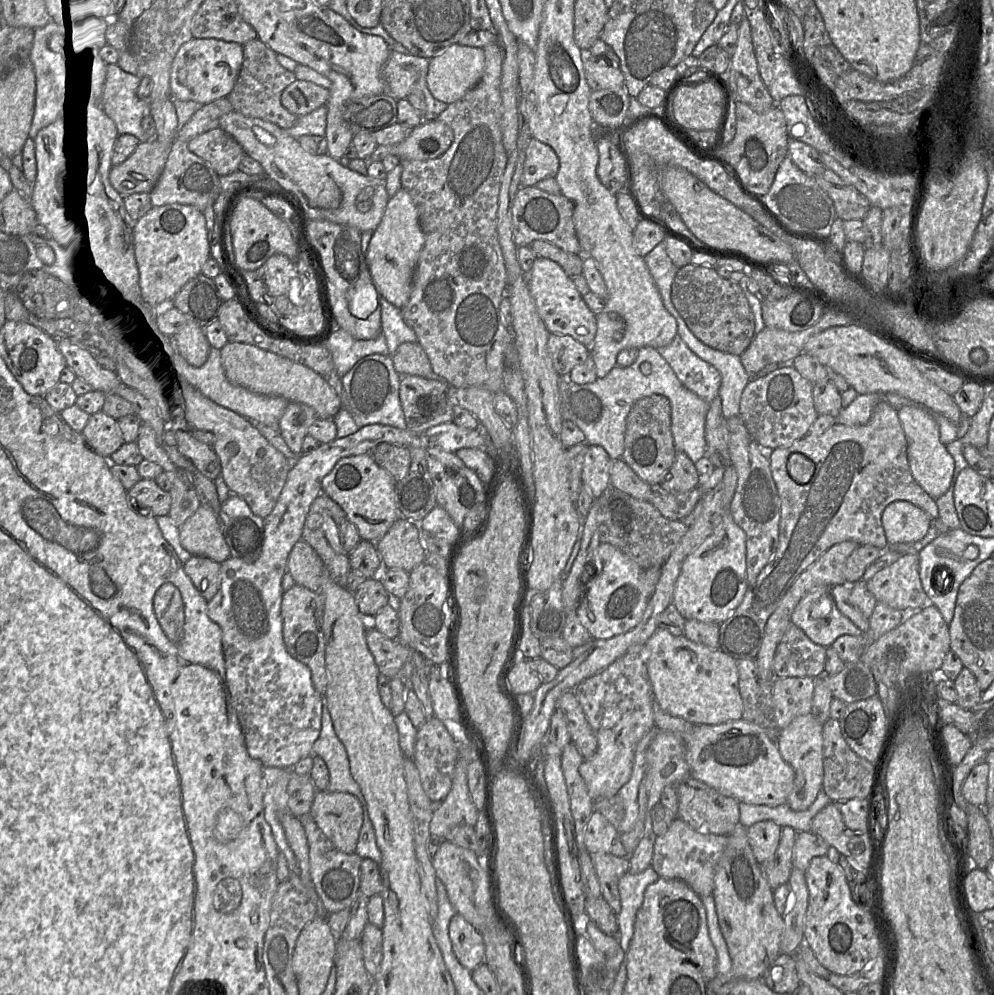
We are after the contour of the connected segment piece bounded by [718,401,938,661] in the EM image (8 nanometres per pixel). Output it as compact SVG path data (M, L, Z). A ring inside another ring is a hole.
M881 401L875 405L870 419L864 425L846 426L835 423L821 435L807 434L789 446L776 448L767 453L780 501L778 548L774 557L757 576L755 583L747 587L739 606L720 624L718 648L720 651L735 661L755 659L770 615L798 576L833 545L850 540L859 546L870 545L886 550L889 544L882 526L882 514L889 504L895 501L907 501L926 511L931 519L938 518L935 500L912 476L906 450L906 438L897 410L887 401ZM792 453L805 455L815 465L814 475L806 484L796 483L787 472L786 463Z

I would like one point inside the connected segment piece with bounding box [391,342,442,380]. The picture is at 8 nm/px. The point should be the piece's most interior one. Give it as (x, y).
(409, 359)

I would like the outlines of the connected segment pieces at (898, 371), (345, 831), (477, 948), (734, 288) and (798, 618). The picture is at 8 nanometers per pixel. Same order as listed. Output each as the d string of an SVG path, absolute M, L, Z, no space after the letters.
M851 324L831 327L811 337L805 344L803 352L816 357L824 366L831 367L843 376L858 394L898 394L959 426L963 414L952 396L924 377L914 366L912 359L899 348L886 343L861 326Z
M317 791L309 816L340 851L355 852L363 823L363 810L350 793Z
M455 914L449 923L452 950L458 962L472 972L484 963L485 945L482 935L460 914Z
M691 263L679 268L671 299L690 331L711 348L740 356L755 336L754 316L739 283L722 278L714 268Z
M818 586L796 605L791 623L820 646L831 647L842 635L862 636L864 633L837 608L830 593L832 586Z

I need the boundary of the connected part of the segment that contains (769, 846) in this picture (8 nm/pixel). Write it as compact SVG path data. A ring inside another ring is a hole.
M771 820L759 821L746 828L749 845L760 865L774 856L781 839L781 830L782 827Z

